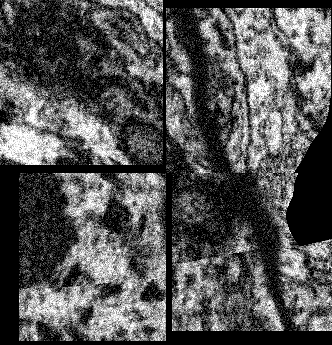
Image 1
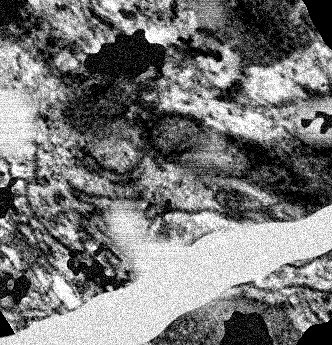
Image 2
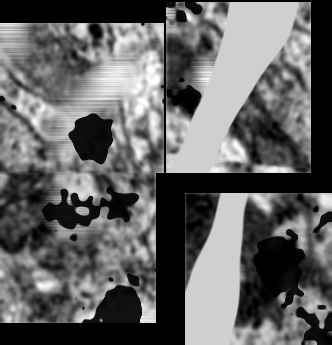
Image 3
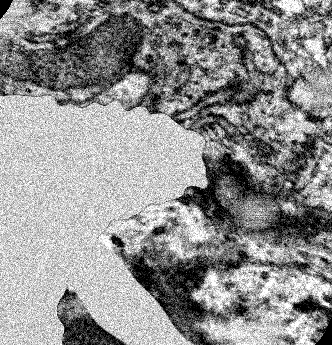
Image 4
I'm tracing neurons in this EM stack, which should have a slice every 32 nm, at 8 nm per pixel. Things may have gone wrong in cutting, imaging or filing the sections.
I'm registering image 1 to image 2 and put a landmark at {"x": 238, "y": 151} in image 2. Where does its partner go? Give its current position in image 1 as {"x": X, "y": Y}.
{"x": 105, "y": 102}

